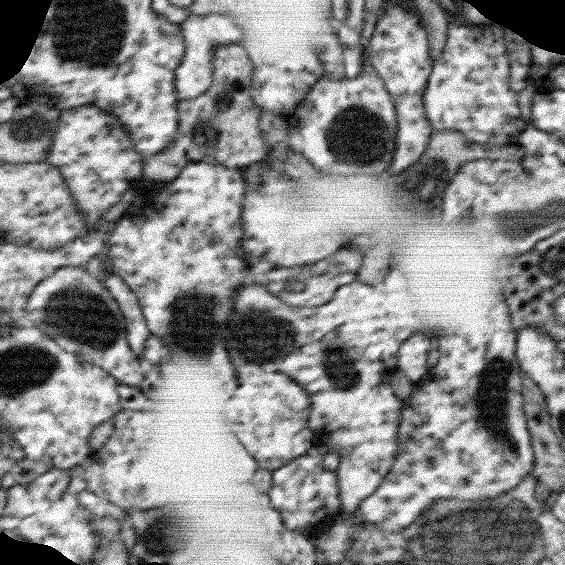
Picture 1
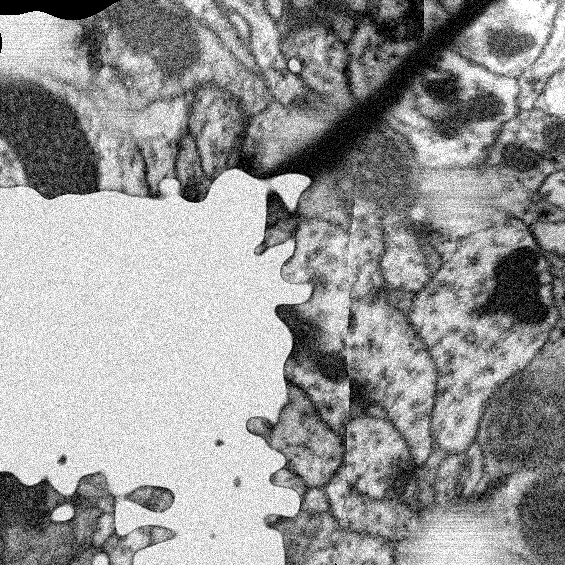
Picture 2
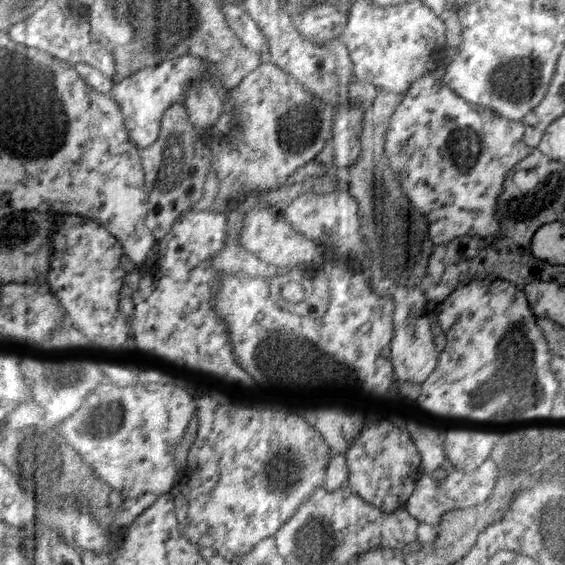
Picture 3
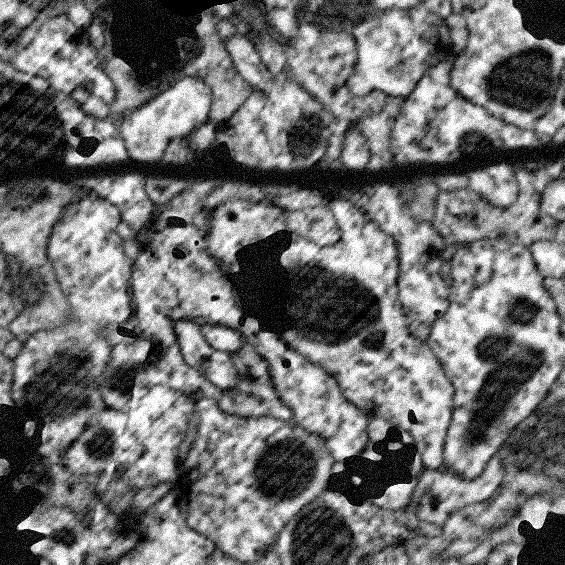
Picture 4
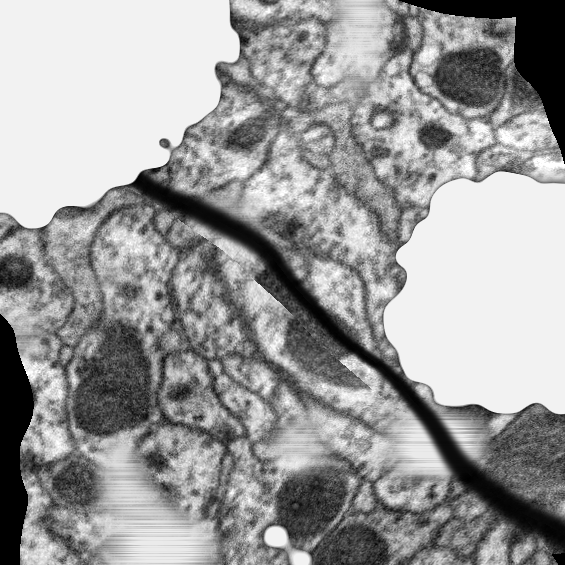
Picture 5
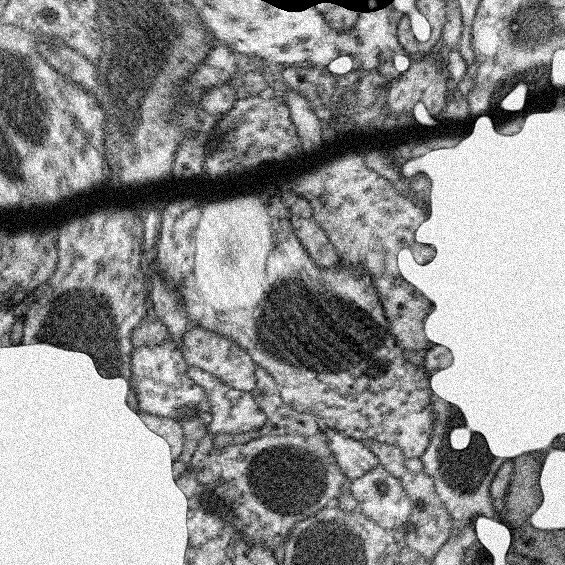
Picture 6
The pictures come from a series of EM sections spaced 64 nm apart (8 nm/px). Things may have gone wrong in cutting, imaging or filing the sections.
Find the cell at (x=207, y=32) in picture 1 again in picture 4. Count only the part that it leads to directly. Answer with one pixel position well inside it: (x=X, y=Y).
(x=146, y=132)

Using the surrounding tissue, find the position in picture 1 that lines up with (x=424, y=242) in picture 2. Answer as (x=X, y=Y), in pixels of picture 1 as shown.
(x=436, y=336)

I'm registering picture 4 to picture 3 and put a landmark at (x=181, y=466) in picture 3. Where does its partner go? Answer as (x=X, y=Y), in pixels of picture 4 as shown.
(x=183, y=463)

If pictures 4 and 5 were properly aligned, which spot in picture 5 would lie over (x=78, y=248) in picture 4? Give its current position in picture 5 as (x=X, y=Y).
(x=115, y=249)

